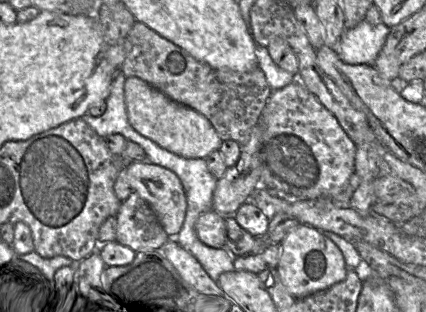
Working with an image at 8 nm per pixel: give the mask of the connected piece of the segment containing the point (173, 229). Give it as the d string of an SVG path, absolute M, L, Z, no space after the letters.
M147 160L130 161L124 166L126 166L129 185L134 193L137 193L153 209L169 237L177 235L184 223L187 209L185 190L178 176L171 170Z

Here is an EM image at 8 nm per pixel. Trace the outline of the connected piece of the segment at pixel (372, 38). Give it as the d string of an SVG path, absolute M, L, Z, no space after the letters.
M362 20L352 29L345 29L337 45L339 57L348 64L373 64L391 29L384 23L370 24Z

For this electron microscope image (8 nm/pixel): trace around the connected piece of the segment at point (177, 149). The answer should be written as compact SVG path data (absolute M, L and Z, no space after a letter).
M140 78L126 79L124 96L130 125L164 149L185 158L206 158L211 152L219 150L223 141L205 116L171 100Z

